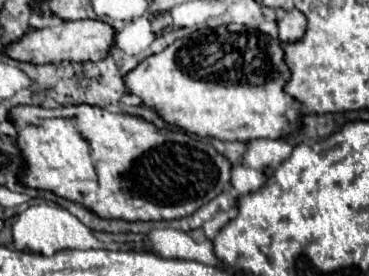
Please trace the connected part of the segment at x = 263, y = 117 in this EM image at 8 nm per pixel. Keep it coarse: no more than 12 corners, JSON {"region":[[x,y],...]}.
{"region":[[228,23],[124,81],[168,123],[248,143],[300,127],[278,39]]}

